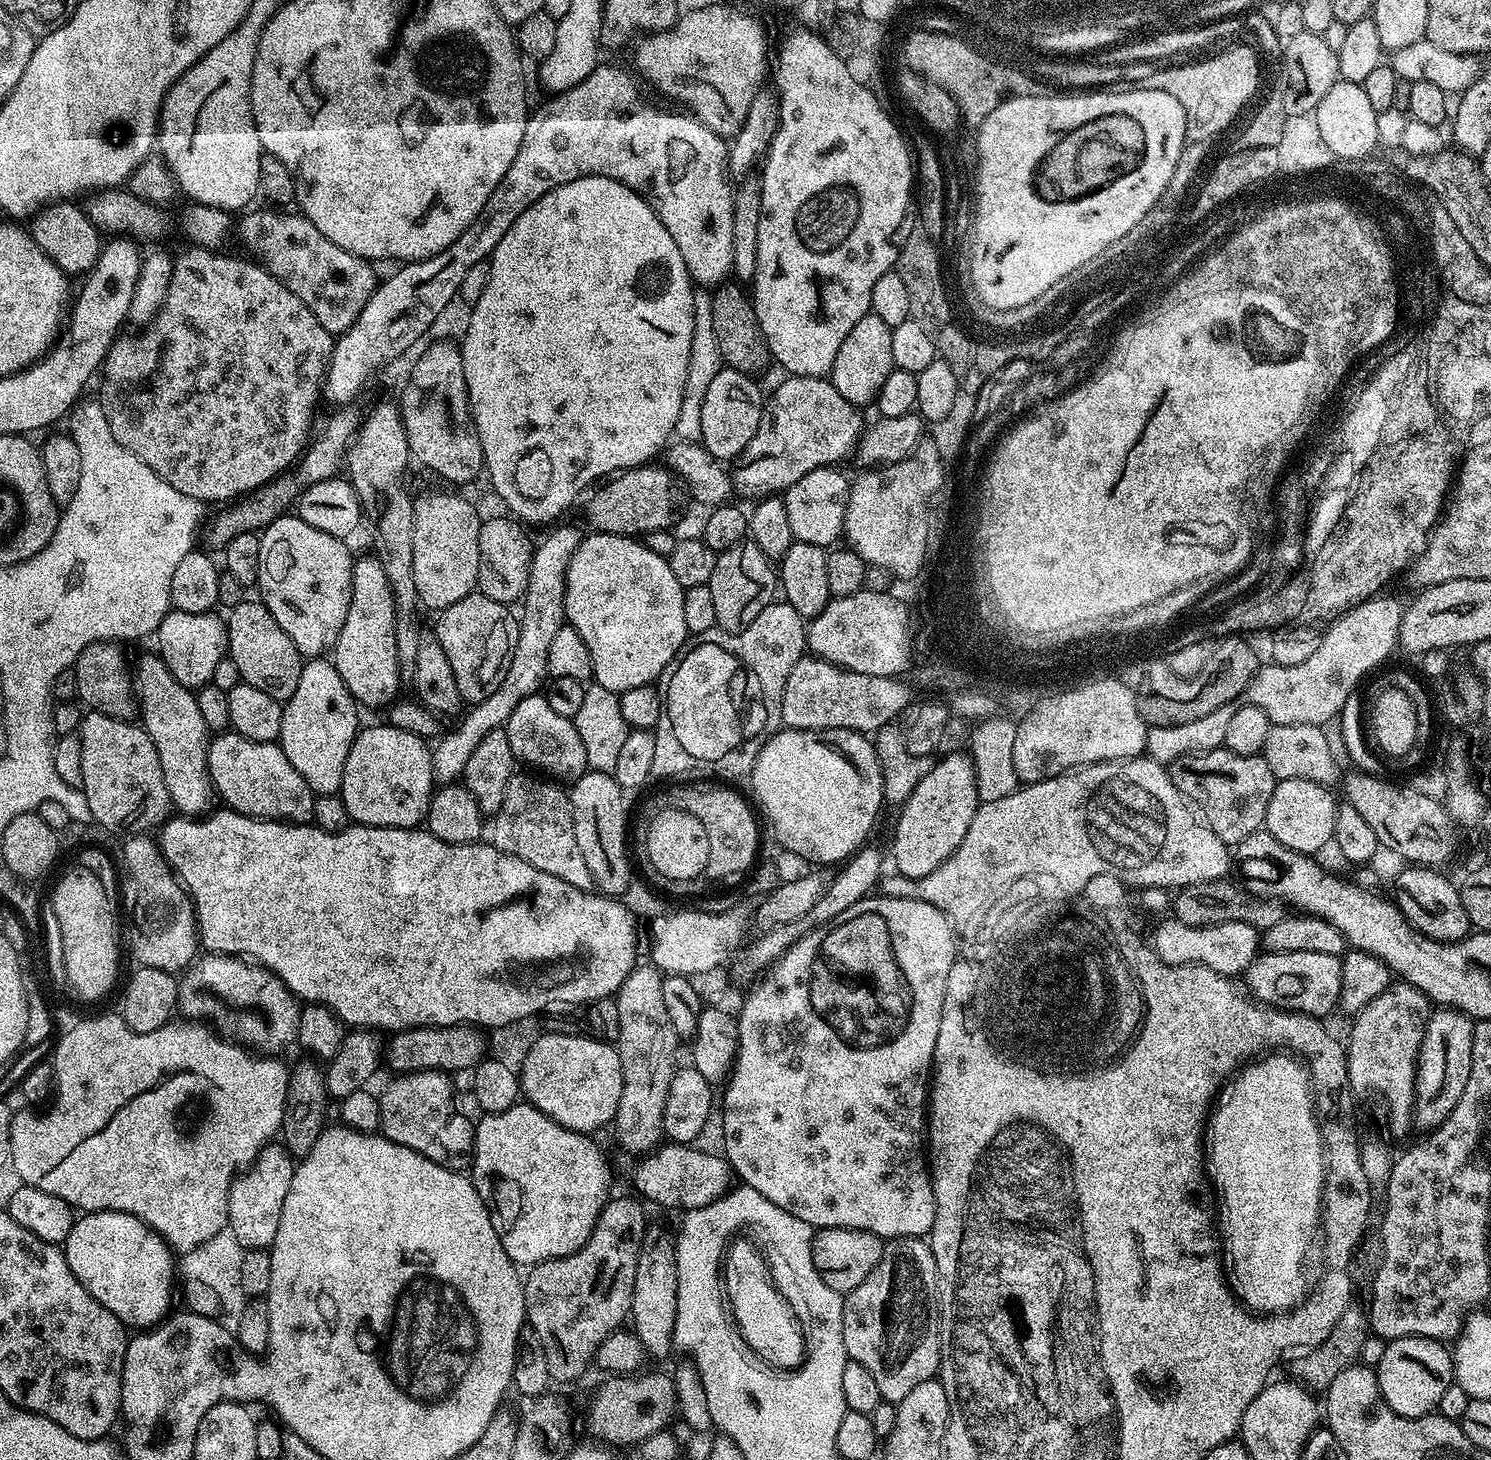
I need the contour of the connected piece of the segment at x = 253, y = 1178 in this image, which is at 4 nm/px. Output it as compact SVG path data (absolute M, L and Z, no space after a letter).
M273 1142L261 1152L251 1170L237 1179L232 1185L230 1206L228 1207L228 1227L232 1228L238 1242L245 1250L268 1250L278 1234L278 1218L282 1218L282 1204L286 1202L286 1190L290 1190L290 1182L294 1171L293 1157L289 1156L288 1149L279 1143Z

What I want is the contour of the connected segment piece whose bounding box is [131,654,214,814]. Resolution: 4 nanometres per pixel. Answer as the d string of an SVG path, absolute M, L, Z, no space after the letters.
M158 654L138 657L131 674L138 716L154 742L154 750L158 750L158 762L162 762L162 778L166 778L171 807L180 814L207 813L208 803L214 800L212 779L208 773L210 733L198 711L195 691L182 686Z

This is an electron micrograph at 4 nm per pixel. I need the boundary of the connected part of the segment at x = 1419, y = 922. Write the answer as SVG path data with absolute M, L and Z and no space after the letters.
M1404 866L1404 869L1396 876L1396 900L1394 899L1395 907L1398 909L1400 915L1412 926L1418 933L1423 933L1425 937L1431 938L1434 941L1439 942L1459 942L1464 939L1465 936L1469 935L1472 923L1470 918L1466 914L1466 906L1462 906L1462 898L1460 897L1460 889L1455 883L1451 884L1446 877L1443 876L1443 871L1437 870L1432 866Z

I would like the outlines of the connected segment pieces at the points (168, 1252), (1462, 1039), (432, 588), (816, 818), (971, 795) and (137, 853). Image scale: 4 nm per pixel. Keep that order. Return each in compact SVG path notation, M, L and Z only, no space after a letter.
M89 1212L81 1215L73 1223L62 1247L74 1278L78 1278L88 1293L98 1298L98 1302L102 1302L102 1306L106 1306L106 1310L110 1310L129 1329L147 1330L169 1315L168 1303L172 1296L174 1300L174 1253L154 1229L146 1227L138 1218L125 1212Z
M1440 1006L1429 1015L1420 1057L1416 1060L1414 1124L1417 1129L1437 1128L1450 1114L1450 1110L1458 1106L1458 1098L1462 1098L1462 1090L1466 1090L1466 1082L1470 1078L1473 1034L1472 1017L1457 1008Z
M416 492L414 506L414 583L418 598L425 609L443 610L462 602L470 593L477 591L478 582L478 534L482 516L468 500L452 492Z
M784 728L763 741L756 764L750 773L752 788L760 799L759 811L772 823L779 847L785 852L802 854L813 865L835 864L848 860L865 846L880 807L885 807L884 775L876 745L865 733L831 728L807 732L801 728Z
M963 751L949 752L941 755L937 764L933 763L924 777L914 786L912 793L904 801L900 818L896 822L896 834L892 838L892 860L896 863L895 871L901 876L917 880L938 870L948 858L962 846L962 838L966 838L966 830L970 830L970 822L974 822L974 814L982 801L976 785L976 771L972 765L971 755Z
M136 834L123 841L124 864L122 860L122 879L118 888L121 893L124 891L124 908L132 923L132 952L137 965L180 974L198 956L196 911L188 891L160 852L159 843L150 837Z

